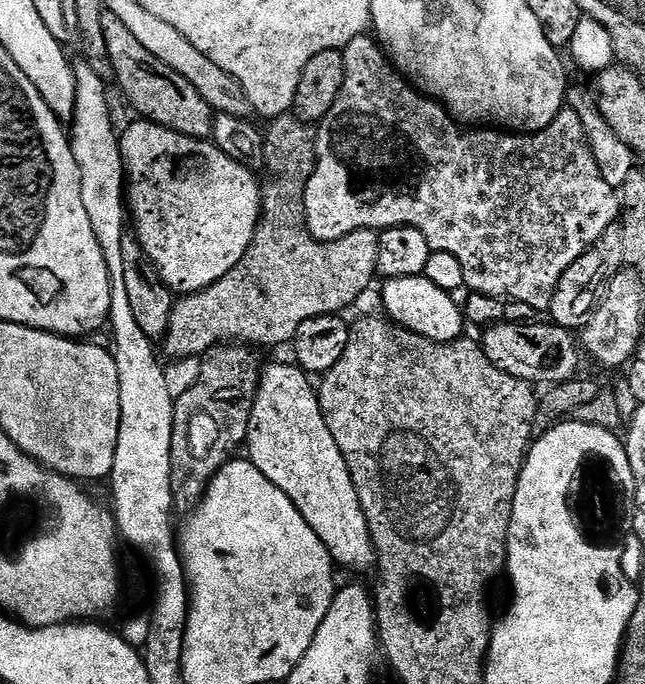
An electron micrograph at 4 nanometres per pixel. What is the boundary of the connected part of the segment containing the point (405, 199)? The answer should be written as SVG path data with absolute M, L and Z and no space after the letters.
M365 34L354 38L342 51L346 66L346 82L342 82L342 94L338 94L338 102L330 106L330 114L326 114L326 118L318 125L316 166L311 169L312 177L304 195L304 213L310 235L316 240L340 240L359 228L383 230L410 226L414 230L422 230L433 252L454 254L454 258L462 262L465 289L481 292L483 296L523 304L528 310L537 308L542 314L547 313L562 274L566 274L566 270L570 270L570 266L574 266L574 262L582 258L582 254L586 254L586 250L594 246L594 242L598 242L598 238L602 238L602 234L606 234L606 230L621 219L617 189L607 185L606 180L602 178L598 162L595 161L588 145L587 134L583 132L582 120L576 111L565 106L558 114L558 118L554 118L554 122L546 126L546 130L531 134L509 134L504 130L465 130L448 115L443 104L429 100L423 92L417 92L396 71L395 64L385 56L383 48L371 35Z

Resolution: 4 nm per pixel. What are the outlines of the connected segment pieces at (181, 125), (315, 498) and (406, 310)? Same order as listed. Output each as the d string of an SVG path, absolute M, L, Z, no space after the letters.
M104 11L102 31L103 37L106 38L108 58L114 66L115 83L120 84L137 117L174 130L178 134L186 134L190 138L206 140L211 137L216 121L214 111L186 78L176 74L158 58L154 58L133 34L130 34L129 28L125 27L125 23L117 15Z
M295 363L272 364L260 373L260 388L256 391L256 401L252 407L252 417L248 427L246 456L252 461L290 502L306 518L310 530L318 534L318 538L332 555L333 561L344 568L372 568L374 549L370 530L366 522L366 514L362 510L362 502L358 502L358 490L354 490L354 478L350 478L350 470L346 466L346 458L342 458L342 450L338 450L338 442L334 442L334 434L330 434L330 426L326 426L326 418L320 409L320 398L314 384L311 384L309 373Z
M422 276L410 278L396 278L385 281L382 284L383 311L395 324L411 330L412 333L422 334L430 341L446 342L456 341L463 337L466 321L463 307L459 301L449 292L435 286L434 282Z

